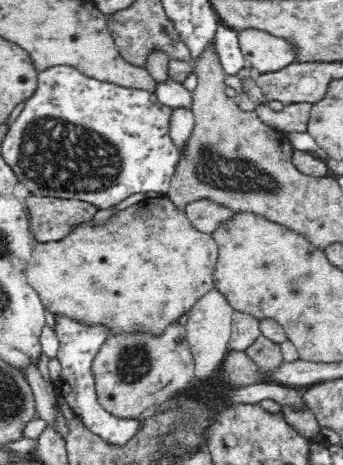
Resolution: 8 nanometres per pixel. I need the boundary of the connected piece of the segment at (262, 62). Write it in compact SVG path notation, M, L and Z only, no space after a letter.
M256 29L237 31L238 43L248 65L261 74L280 71L296 63L296 48L292 42Z

